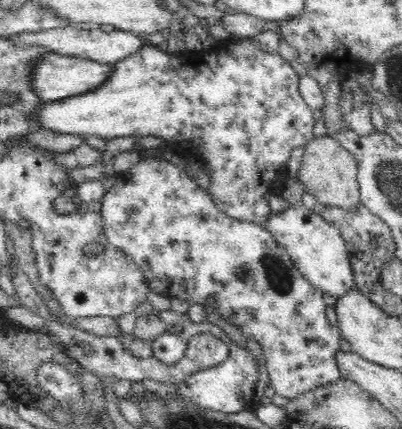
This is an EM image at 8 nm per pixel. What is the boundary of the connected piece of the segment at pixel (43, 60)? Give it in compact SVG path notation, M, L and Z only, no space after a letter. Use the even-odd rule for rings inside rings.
M55 53L41 55L32 66L31 86L34 93L43 101L61 101L64 98L97 88L110 77L114 64L107 64L87 60L86 58L63 56Z

